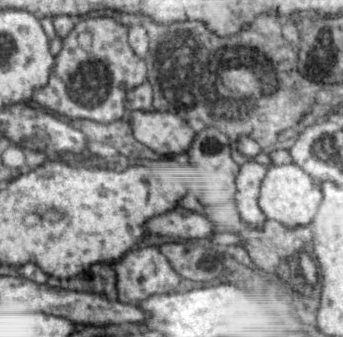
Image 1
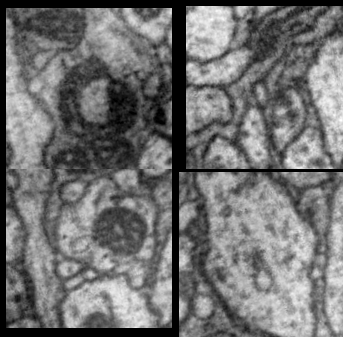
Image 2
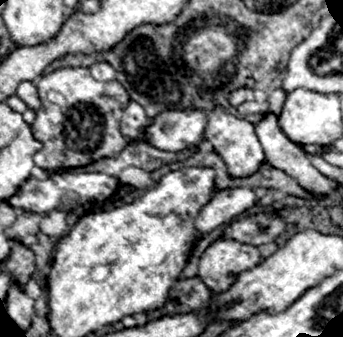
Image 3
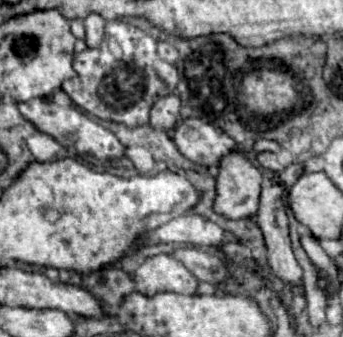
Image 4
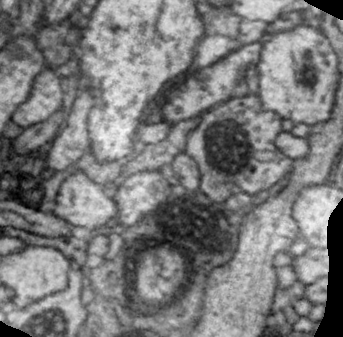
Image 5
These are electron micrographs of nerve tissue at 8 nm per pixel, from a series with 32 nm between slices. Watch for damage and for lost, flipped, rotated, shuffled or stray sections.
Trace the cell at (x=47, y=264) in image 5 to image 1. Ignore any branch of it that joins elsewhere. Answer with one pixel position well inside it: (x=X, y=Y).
(x=288, y=196)

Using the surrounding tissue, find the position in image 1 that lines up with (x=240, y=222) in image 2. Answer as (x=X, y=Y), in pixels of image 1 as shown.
(x=91, y=205)

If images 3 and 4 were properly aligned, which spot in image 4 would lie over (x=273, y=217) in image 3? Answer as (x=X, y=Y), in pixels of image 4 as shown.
(x=229, y=265)

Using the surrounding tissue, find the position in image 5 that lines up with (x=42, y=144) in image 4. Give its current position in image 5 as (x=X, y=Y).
(x=212, y=49)

